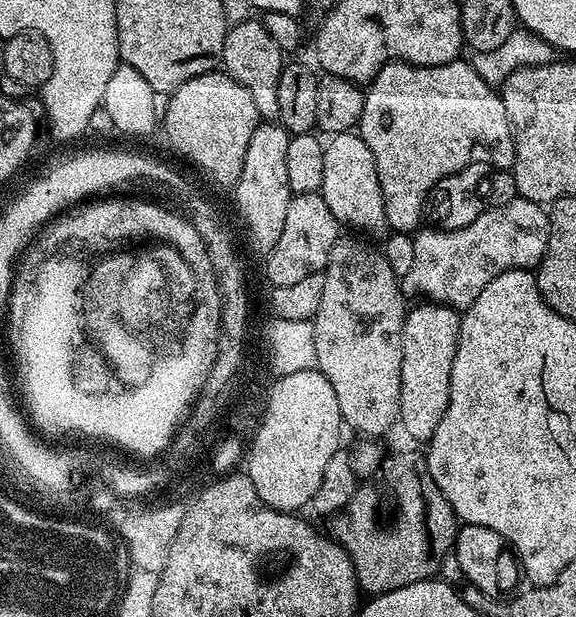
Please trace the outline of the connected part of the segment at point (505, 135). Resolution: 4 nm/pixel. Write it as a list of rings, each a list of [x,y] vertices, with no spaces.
[[[461,57],[447,65],[434,67],[416,67],[414,63],[400,61],[384,63],[377,70],[376,77],[367,84],[359,120],[359,134],[374,154],[386,209],[386,221],[397,233],[413,233],[422,226],[427,200],[434,185],[443,181],[443,177],[474,162],[473,150],[476,147],[485,147],[489,154],[488,162],[497,169],[512,168],[515,157],[513,130],[498,88],[483,81],[483,77],[479,77],[479,73],[473,68],[472,62],[465,60],[464,63],[464,58]]]

